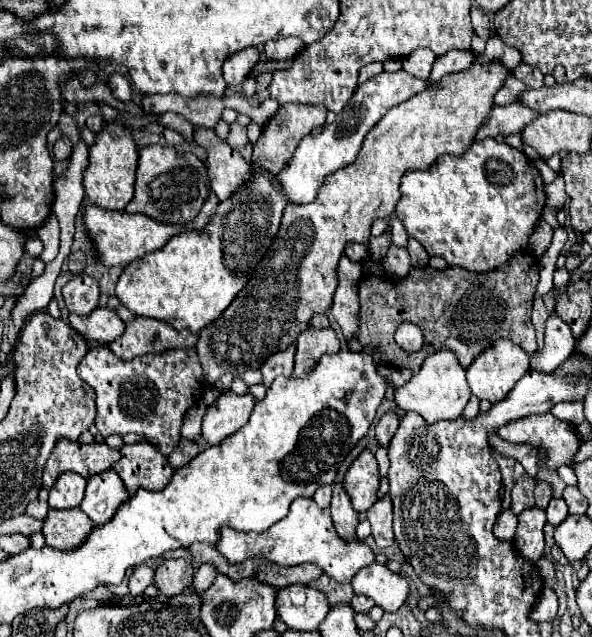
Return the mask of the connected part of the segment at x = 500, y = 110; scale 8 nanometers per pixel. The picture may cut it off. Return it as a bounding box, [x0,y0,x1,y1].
[476,103,538,139]

